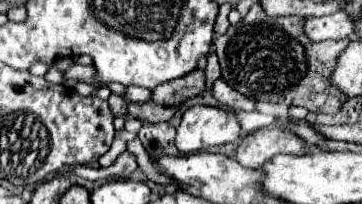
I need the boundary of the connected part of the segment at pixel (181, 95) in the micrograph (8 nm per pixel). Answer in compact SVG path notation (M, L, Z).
M193 70L193 74L187 74L187 78L175 78L173 82L165 82L153 90L151 102L163 104L163 106L179 106L181 102L199 96L205 92L205 72Z

